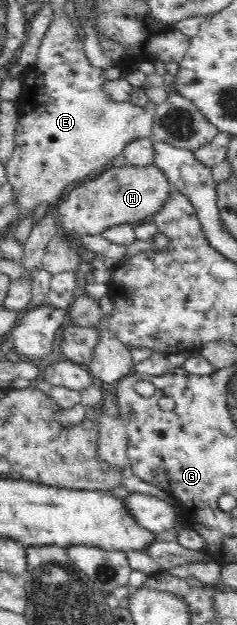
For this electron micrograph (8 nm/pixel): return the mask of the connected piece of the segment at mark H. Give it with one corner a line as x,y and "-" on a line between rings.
124,164
122,166
111,165
104,169
101,174
94,179
81,181
80,186
72,189
66,197
59,199
55,204
58,216
56,221
60,221
62,232
71,234
76,232
81,236
101,235
109,227
120,224
134,224
151,219
152,216
164,205
169,193
169,183
164,174
155,165
148,167
134,167

